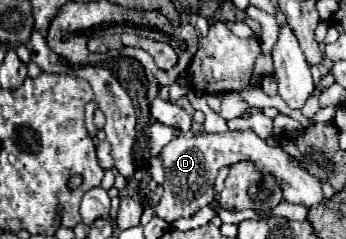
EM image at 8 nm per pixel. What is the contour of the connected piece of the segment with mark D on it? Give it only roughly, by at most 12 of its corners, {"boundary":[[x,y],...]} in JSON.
{"boundary":[[253,130],[175,136],[155,210],[189,218],[215,196],[219,168],[251,160],[285,202],[323,200],[321,184]]}

